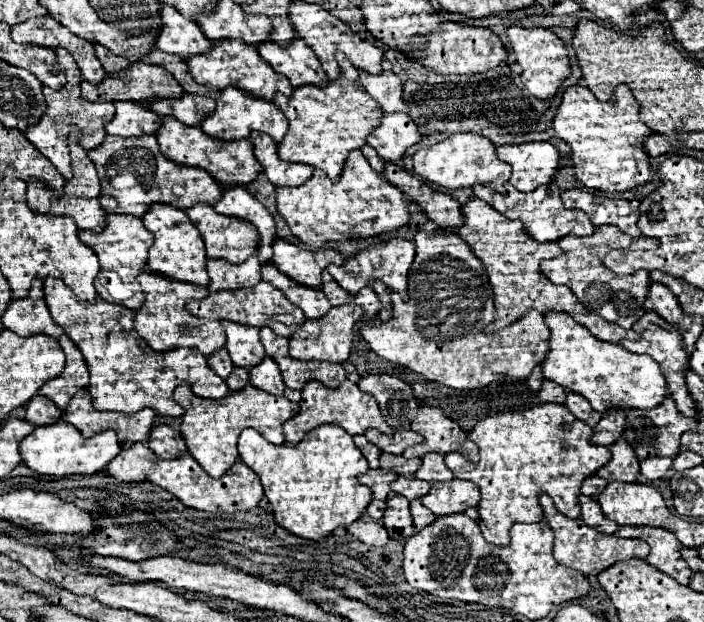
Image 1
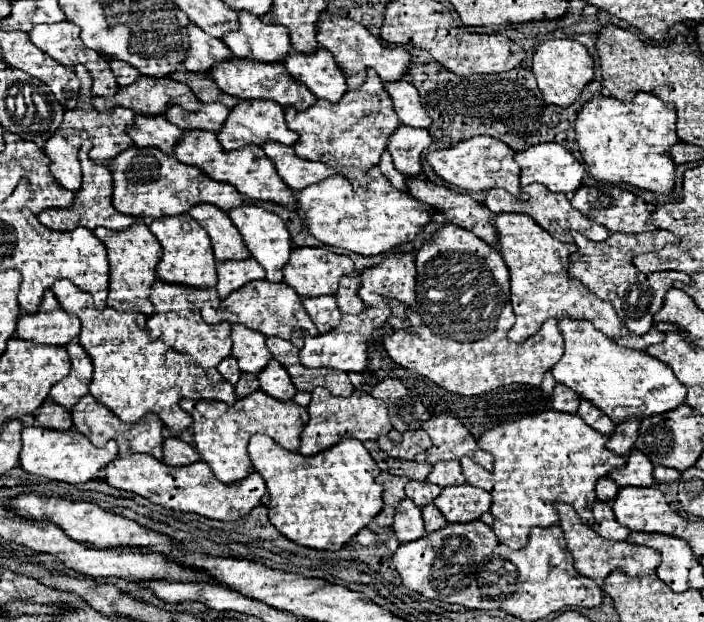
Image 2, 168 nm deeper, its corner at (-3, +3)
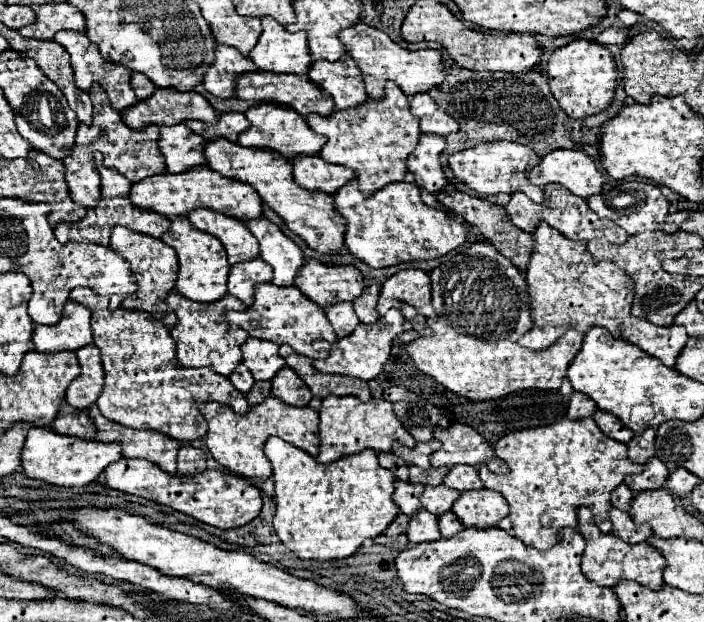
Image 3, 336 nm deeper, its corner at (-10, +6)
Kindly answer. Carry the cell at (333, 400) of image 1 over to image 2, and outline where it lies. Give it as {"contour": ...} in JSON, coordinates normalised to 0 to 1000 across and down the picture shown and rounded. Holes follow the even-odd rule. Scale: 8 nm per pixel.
{"contour":[[[447,622],[442,629],[442,648],[436,658],[439,658],[439,680],[428,693],[428,715],[425,715],[428,732],[447,732],[487,703],[521,709],[521,706],[536,706],[538,699],[550,699],[561,712],[570,706],[570,696],[561,693],[558,683],[553,680],[547,648],[507,625],[496,638],[476,638],[462,622]]]}

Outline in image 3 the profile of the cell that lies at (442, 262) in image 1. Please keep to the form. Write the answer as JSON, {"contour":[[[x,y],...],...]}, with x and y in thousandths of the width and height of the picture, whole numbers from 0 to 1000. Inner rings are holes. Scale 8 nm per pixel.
{"contour":[[[693,389],[668,392],[662,399],[636,408],[628,418],[631,421],[611,437],[611,447],[614,447],[616,495],[622,508],[631,514],[634,531],[631,537],[599,540],[591,550],[577,556],[594,595],[622,611],[639,630],[651,637],[662,637],[668,643],[705,643],[719,633],[736,627],[753,627],[753,624],[795,627],[807,588],[813,585],[818,566],[827,559],[830,537],[818,531],[807,531],[804,540],[793,547],[793,553],[784,553],[784,559],[767,566],[741,559],[736,553],[736,543],[753,527],[753,479],[750,479],[747,450],[739,441],[739,434],[722,415],[710,412],[705,399]]]}

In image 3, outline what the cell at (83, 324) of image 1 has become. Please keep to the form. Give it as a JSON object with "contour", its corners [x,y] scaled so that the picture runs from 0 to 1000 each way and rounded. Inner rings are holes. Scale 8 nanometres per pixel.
{"contour":[[[105,463],[99,482],[131,502],[134,553],[145,566],[151,598],[148,627],[136,650],[153,675],[193,691],[222,691],[256,711],[273,711],[293,701],[290,669],[281,662],[287,646],[321,650],[335,666],[352,662],[349,637],[335,630],[321,605],[301,598],[301,592],[256,592],[250,585],[250,550],[241,540],[241,527],[216,511],[216,505],[176,495],[156,498],[153,482],[125,463]]]}

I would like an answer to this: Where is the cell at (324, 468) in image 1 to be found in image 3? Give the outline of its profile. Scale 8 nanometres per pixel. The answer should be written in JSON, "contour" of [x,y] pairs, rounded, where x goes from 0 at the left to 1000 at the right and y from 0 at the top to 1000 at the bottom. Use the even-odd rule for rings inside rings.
{"contour":[[[384,704],[375,730],[389,756],[389,852],[401,875],[429,900],[480,900],[500,894],[523,865],[545,859],[551,842],[568,826],[560,810],[560,765],[537,746],[534,727],[491,733],[477,746],[452,746],[440,730],[398,707]]]}

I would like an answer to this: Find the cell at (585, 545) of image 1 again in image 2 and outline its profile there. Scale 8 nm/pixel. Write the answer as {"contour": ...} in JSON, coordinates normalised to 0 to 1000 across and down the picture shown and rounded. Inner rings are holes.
{"contour":[[[791,809],[788,815],[794,822],[794,844],[800,850],[805,883],[808,883],[808,889],[814,895],[820,921],[825,921],[825,924],[831,924],[837,931],[859,931],[868,918],[882,915],[896,928],[913,928],[913,924],[930,921],[933,905],[939,905],[936,886],[930,886],[925,879],[913,879],[913,876],[896,876],[891,870],[857,867],[854,860],[848,860],[837,844],[831,844],[822,834],[822,828],[814,822],[814,815],[808,815],[805,809]]]}

